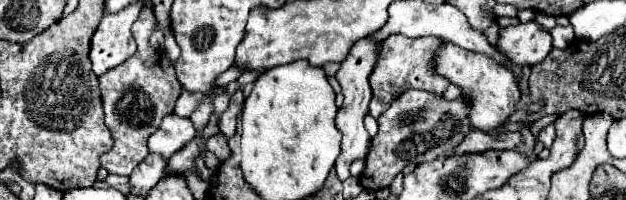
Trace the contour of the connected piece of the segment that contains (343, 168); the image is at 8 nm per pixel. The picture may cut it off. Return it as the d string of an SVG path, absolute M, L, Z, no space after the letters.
M368 35L368 37L362 37L358 39L348 57L342 61L338 73L336 73L336 79L342 87L342 93L344 93L344 105L340 107L338 115L336 115L336 123L338 123L338 129L342 131L342 151L340 151L340 157L336 159L336 173L341 181L345 181L350 177L350 163L356 159L356 157L364 157L368 153L368 147L370 147L370 135L364 127L364 115L368 113L368 105L370 105L370 99L372 99L372 89L370 89L370 73L374 71L374 65L380 57L380 47L378 47L378 41L374 39L374 35Z

